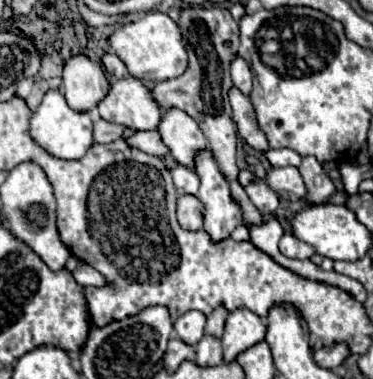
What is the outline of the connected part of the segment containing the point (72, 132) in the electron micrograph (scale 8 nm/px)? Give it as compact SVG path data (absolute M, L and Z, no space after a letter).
M49 90L37 112L31 116L31 136L39 146L43 146L53 156L63 160L79 160L93 144L91 112L71 110L69 104L65 102L65 96L59 90Z

